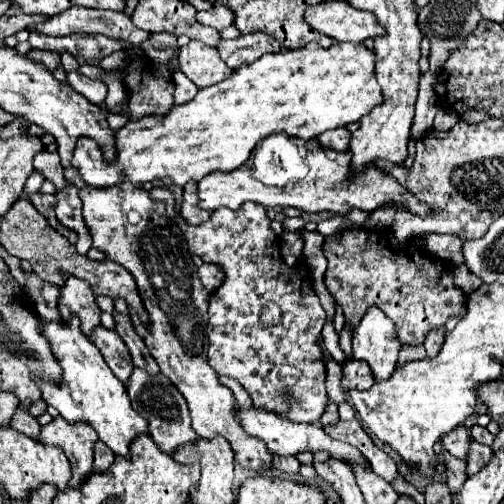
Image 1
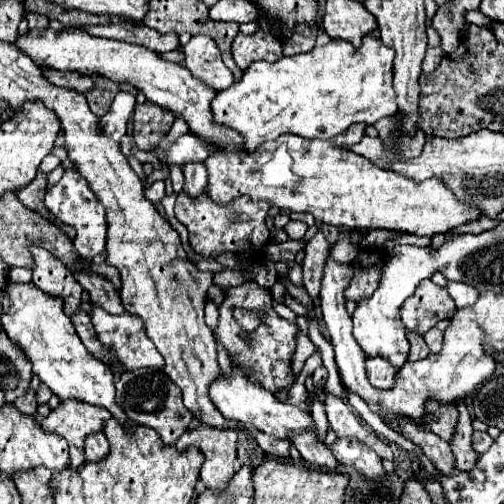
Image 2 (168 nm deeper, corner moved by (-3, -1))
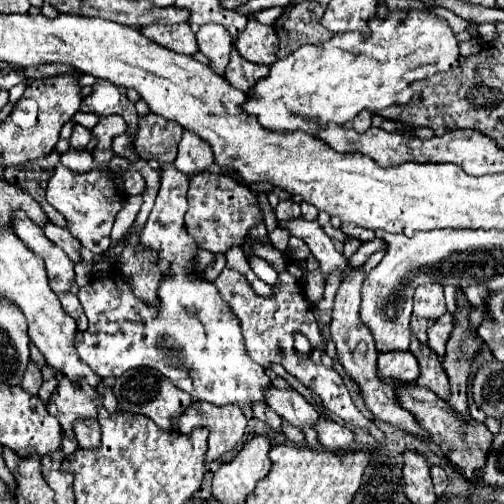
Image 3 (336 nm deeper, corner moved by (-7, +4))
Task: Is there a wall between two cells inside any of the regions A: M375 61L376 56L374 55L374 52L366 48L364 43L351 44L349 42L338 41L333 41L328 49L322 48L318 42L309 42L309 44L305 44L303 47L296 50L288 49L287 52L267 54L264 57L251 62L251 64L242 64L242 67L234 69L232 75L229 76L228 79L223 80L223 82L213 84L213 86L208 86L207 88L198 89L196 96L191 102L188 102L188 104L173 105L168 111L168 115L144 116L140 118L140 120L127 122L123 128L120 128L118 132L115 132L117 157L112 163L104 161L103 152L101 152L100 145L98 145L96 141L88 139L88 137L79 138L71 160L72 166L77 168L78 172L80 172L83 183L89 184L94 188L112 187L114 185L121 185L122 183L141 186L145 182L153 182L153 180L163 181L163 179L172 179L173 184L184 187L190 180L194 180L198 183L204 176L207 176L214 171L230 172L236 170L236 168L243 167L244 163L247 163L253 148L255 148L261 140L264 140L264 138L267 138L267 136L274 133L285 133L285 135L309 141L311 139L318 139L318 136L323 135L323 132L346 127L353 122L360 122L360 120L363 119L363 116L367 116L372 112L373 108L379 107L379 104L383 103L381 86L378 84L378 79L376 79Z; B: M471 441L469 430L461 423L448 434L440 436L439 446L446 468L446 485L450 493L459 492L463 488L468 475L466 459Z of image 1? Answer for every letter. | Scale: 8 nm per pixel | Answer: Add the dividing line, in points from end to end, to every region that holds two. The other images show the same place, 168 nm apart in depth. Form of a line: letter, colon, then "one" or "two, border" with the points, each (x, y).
A: one
B: two, border (440, 448), (442, 447), (453, 455), (464, 459)

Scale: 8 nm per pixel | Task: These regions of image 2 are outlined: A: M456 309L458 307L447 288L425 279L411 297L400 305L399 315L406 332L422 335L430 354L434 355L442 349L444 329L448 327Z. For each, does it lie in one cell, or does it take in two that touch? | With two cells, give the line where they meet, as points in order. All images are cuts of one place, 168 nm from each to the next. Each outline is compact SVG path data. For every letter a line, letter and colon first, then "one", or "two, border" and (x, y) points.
A: two, border (449, 320), (440, 320), (422, 336)

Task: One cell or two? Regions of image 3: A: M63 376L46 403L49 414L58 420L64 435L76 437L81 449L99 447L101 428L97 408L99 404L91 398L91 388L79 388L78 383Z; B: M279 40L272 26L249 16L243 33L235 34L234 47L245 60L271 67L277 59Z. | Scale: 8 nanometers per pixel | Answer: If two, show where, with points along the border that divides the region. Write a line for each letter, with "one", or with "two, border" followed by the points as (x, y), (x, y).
A: two, border (95, 419), (79, 418), (72, 425), (75, 436)
B: one

